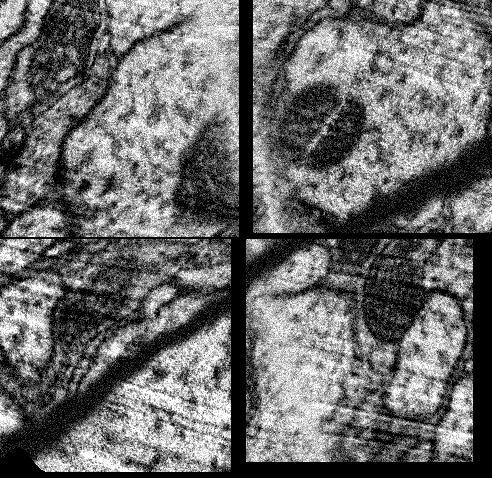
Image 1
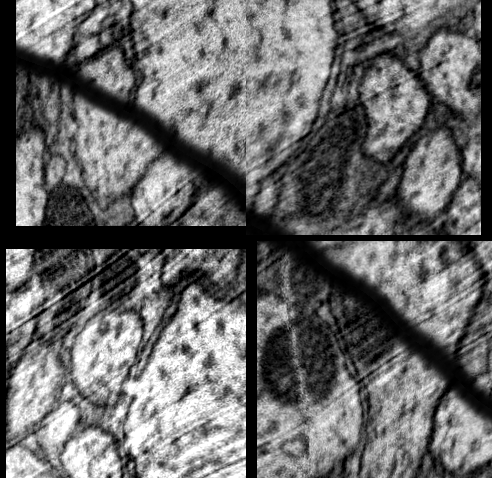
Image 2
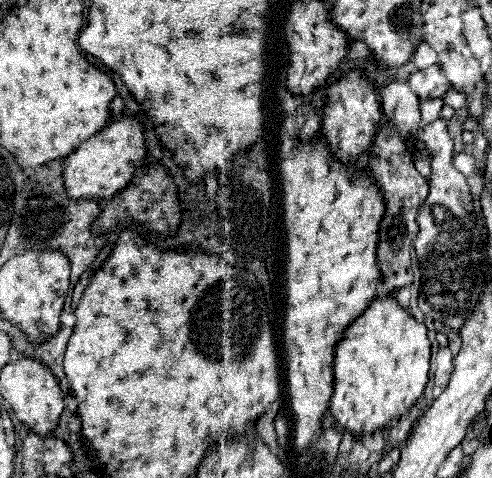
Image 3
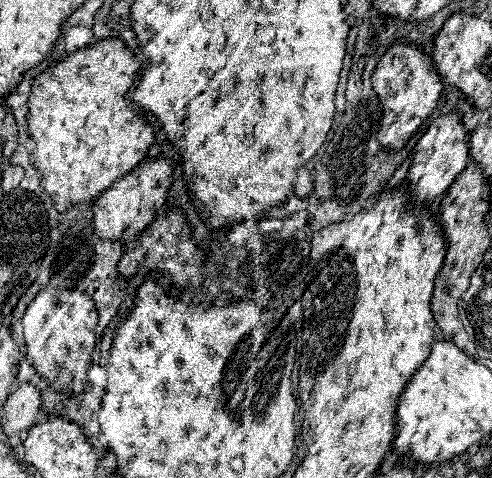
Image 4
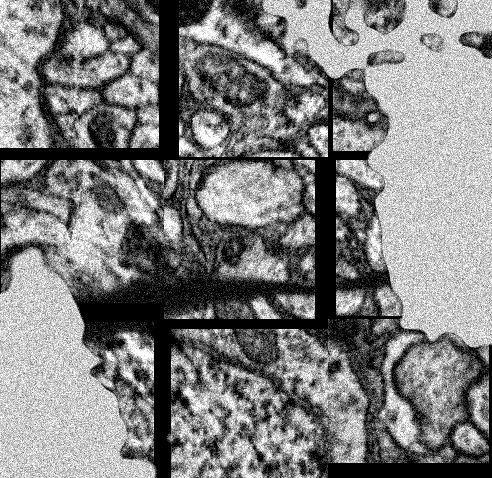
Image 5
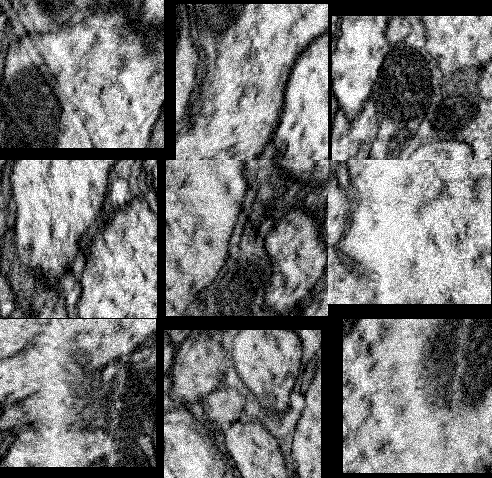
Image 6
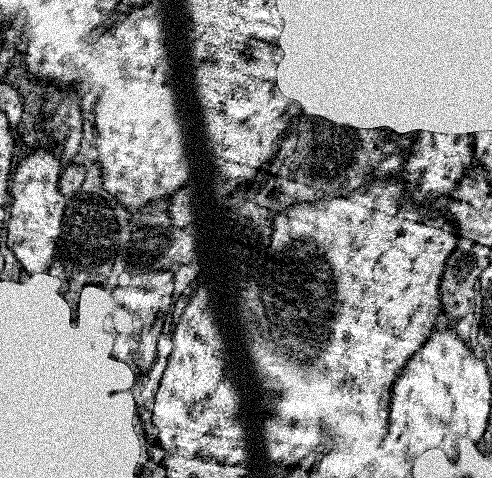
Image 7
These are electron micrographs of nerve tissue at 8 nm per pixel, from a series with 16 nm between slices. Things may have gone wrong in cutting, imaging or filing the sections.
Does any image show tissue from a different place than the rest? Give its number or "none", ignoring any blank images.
5

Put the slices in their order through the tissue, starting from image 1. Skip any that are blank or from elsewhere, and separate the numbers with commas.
1, 2, 4, 6, 7, 3

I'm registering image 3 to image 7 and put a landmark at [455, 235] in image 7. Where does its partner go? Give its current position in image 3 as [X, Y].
[382, 197]

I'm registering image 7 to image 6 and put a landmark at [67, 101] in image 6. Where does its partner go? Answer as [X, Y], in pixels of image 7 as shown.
[343, 270]

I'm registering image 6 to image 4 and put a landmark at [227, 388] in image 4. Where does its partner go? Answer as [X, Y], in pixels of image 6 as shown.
[429, 367]

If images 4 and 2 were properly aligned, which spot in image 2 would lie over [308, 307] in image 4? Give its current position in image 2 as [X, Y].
[339, 309]

